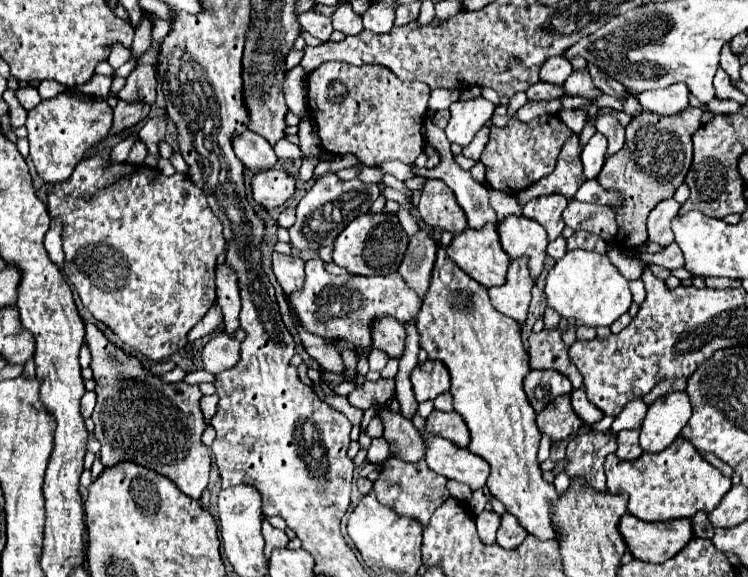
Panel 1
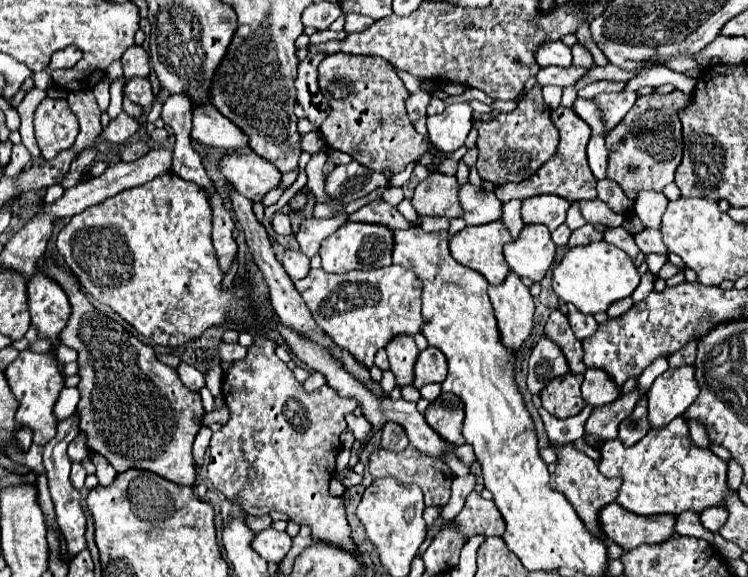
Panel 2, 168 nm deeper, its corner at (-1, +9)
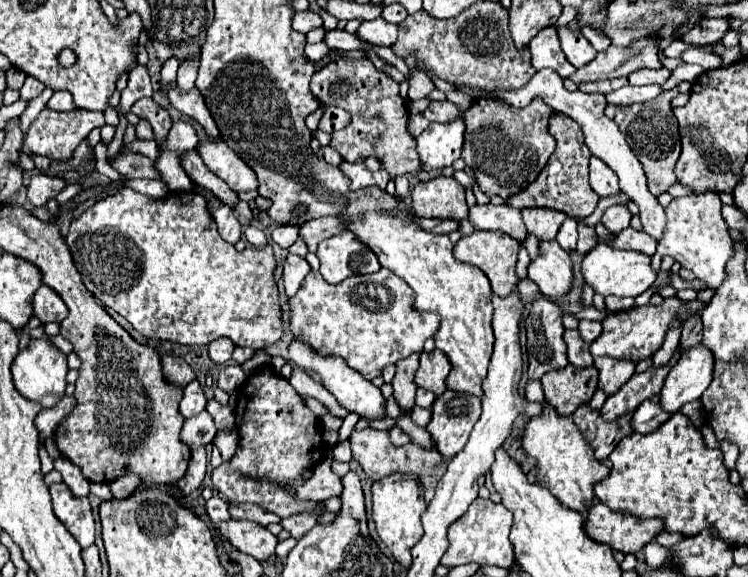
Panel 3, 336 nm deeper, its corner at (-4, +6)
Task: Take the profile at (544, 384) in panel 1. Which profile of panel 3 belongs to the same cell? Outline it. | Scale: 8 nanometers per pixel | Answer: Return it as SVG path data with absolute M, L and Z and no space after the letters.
M534 298L532 308L528 310L524 318L524 328L526 328L526 346L528 346L528 374L532 380L540 380L548 370L558 370L568 364L566 358L566 344L562 340L564 326L562 326L562 310L556 302L548 298Z

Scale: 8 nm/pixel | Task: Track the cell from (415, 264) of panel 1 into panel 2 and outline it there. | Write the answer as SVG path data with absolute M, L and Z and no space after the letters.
M403 199L401 205L399 205L397 209L399 209L399 211L401 211L401 213L403 213L411 223L413 223L413 227L417 227L417 219L419 219L419 215L417 215L417 211L413 209L413 205L411 205L409 199Z

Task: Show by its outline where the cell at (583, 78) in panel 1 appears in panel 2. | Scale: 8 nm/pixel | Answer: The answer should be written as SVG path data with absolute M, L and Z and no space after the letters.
M577 43L571 51L573 51L573 65L585 67L585 69L591 69L593 67L593 57L591 57L591 53L583 45Z

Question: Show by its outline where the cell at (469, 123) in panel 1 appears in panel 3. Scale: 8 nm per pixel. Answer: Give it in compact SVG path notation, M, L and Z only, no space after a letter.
M458 118L458 122L450 122L450 126L440 126L432 122L416 138L416 150L422 162L422 170L432 172L452 166L452 162L460 158L462 142L464 142L462 118Z

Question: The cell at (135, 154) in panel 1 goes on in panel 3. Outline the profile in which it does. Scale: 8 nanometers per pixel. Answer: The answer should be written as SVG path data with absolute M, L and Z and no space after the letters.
M172 56L172 58L168 58L168 60L164 62L164 66L162 66L162 80L160 80L162 86L170 86L172 82L176 82L178 64L180 64L180 62L178 62L176 56Z

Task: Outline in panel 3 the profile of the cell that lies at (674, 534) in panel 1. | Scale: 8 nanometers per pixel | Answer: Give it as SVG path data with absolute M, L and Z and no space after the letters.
M596 502L586 516L584 532L618 552L640 552L640 548L662 532L662 520L636 518L628 512L614 512L606 504Z

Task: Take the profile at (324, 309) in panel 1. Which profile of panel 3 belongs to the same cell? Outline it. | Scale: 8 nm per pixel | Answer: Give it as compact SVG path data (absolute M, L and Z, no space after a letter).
M380 268L374 274L364 274L364 276L350 276L340 284L330 286L320 272L310 272L302 288L290 298L288 302L290 312L288 312L288 330L290 334L308 344L316 354L320 356L340 356L346 360L350 368L360 372L366 380L374 380L376 376L382 374L382 370L390 364L396 364L398 360L422 352L424 342L432 338L438 330L440 324L440 314L438 312L422 312L414 306L414 292L412 288L402 282L394 272Z

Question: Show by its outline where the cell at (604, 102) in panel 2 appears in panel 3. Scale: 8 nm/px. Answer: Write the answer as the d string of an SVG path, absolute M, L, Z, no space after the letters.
M646 84L646 86L622 86L606 94L606 100L616 106L630 106L632 102L648 102L662 92L660 84Z

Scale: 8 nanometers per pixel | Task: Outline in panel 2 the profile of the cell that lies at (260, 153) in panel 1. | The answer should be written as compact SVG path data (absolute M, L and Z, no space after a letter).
M193 107L193 131L199 143L221 147L227 151L241 151L249 147L249 137L233 121L223 117L215 107Z

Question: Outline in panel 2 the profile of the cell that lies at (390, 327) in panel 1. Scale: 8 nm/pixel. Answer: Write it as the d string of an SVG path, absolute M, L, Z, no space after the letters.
M393 335L389 343L385 345L385 351L389 355L391 371L395 373L397 385L411 385L413 383L413 365L419 355L419 349L415 345L415 339L411 335Z

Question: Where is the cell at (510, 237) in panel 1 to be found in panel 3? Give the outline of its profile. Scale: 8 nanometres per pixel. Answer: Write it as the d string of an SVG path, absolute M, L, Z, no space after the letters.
M556 240L540 242L540 254L528 266L528 276L538 284L540 292L552 298L562 298L570 292L574 272L572 260Z

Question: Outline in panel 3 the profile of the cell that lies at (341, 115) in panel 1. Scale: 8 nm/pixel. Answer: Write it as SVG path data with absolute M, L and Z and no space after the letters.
M368 58L360 60L334 60L320 70L314 72L310 82L310 92L322 102L330 106L340 106L352 114L352 122L348 128L332 134L332 144L346 162L356 162L358 158L378 156L394 178L396 174L418 172L418 152L414 146L414 138L406 130L408 108L406 102L398 94L398 84L378 72Z

